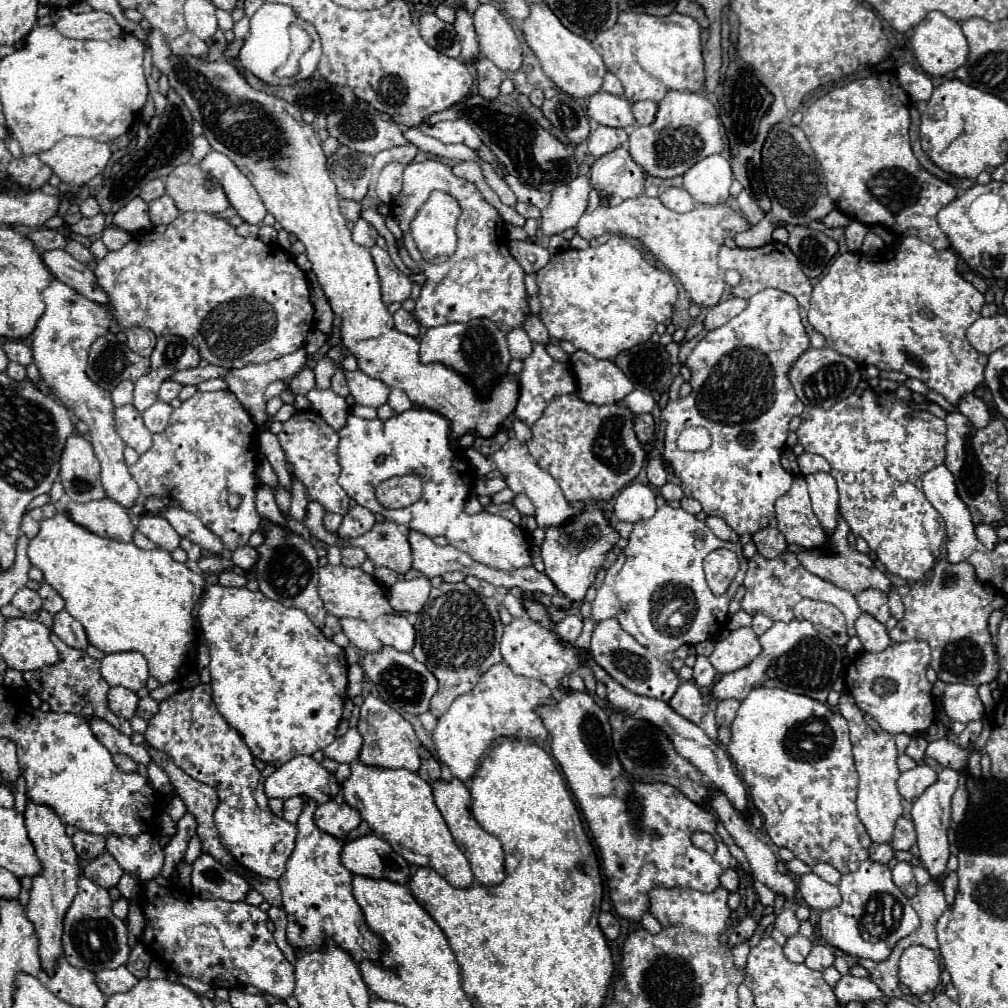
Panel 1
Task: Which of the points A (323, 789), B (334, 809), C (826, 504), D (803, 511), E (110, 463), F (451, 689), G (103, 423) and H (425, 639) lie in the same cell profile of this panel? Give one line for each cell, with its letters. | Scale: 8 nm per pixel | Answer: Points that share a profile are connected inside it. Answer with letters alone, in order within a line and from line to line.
A
B
C
D
E G
F H

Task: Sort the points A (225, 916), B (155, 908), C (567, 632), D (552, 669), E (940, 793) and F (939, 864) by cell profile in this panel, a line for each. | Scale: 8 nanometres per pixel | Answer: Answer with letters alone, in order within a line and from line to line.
A B
C
D
E F

